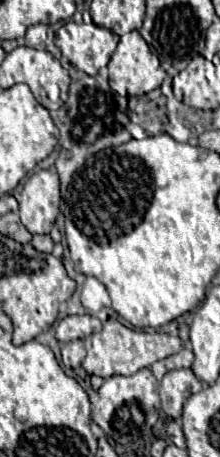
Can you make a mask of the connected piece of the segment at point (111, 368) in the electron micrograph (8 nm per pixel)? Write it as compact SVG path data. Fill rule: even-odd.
M109 320L101 332L91 334L85 338L85 350L87 356L83 360L83 368L87 374L109 378L109 376L131 376L141 368L147 368L155 364L157 360L165 360L171 354L177 354L181 350L179 336L163 334L163 332L137 332L127 326L123 326L119 320Z

